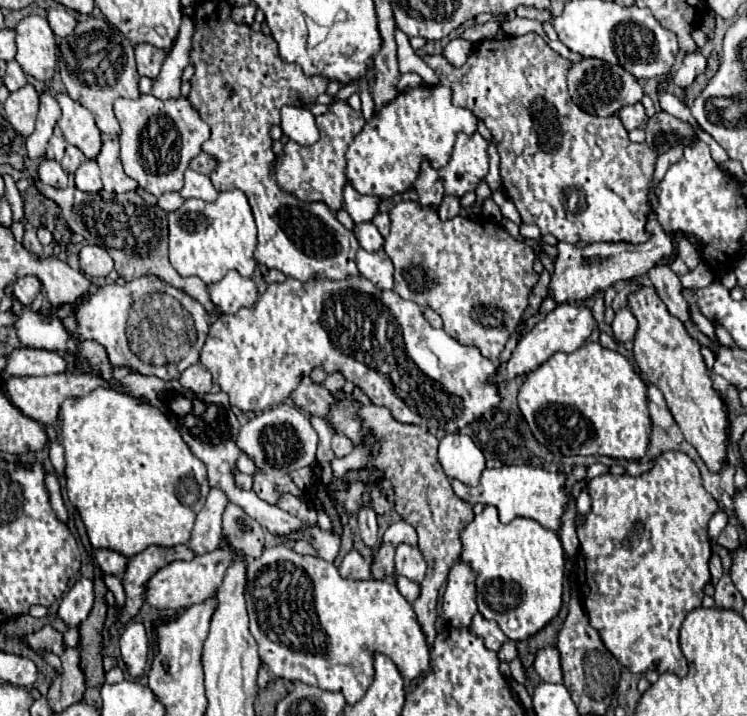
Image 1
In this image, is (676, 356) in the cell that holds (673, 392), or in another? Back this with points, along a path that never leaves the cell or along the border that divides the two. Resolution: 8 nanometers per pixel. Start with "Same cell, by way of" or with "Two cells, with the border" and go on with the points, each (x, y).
Same cell, by way of (673, 373)

